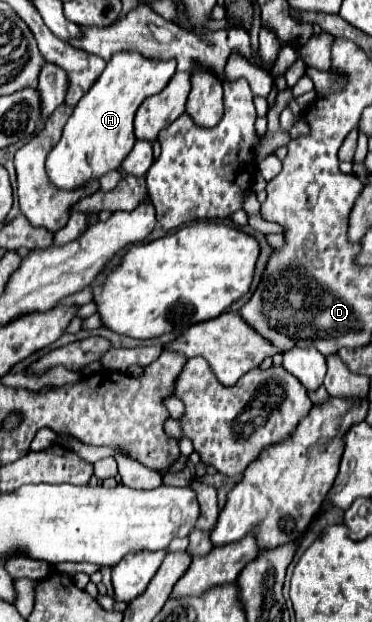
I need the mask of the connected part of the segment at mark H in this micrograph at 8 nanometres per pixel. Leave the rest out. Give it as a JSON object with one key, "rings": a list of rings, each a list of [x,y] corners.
{"rings":[[[117,52],[89,92],[73,108],[61,140],[47,156],[47,174],[61,190],[75,190],[87,182],[101,180],[109,170],[119,170],[121,160],[135,144],[133,118],[141,102],[161,92],[175,74],[175,62],[159,62],[141,56],[139,52]]]}

